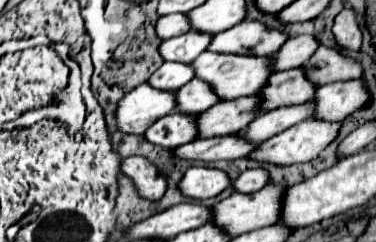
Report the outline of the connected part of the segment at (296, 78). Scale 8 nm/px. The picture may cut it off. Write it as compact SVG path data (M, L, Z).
M304 68L288 70L274 74L260 90L258 90L258 110L270 112L272 108L280 106L292 106L292 104L304 104L312 98L316 92L316 86L312 86L306 80Z

